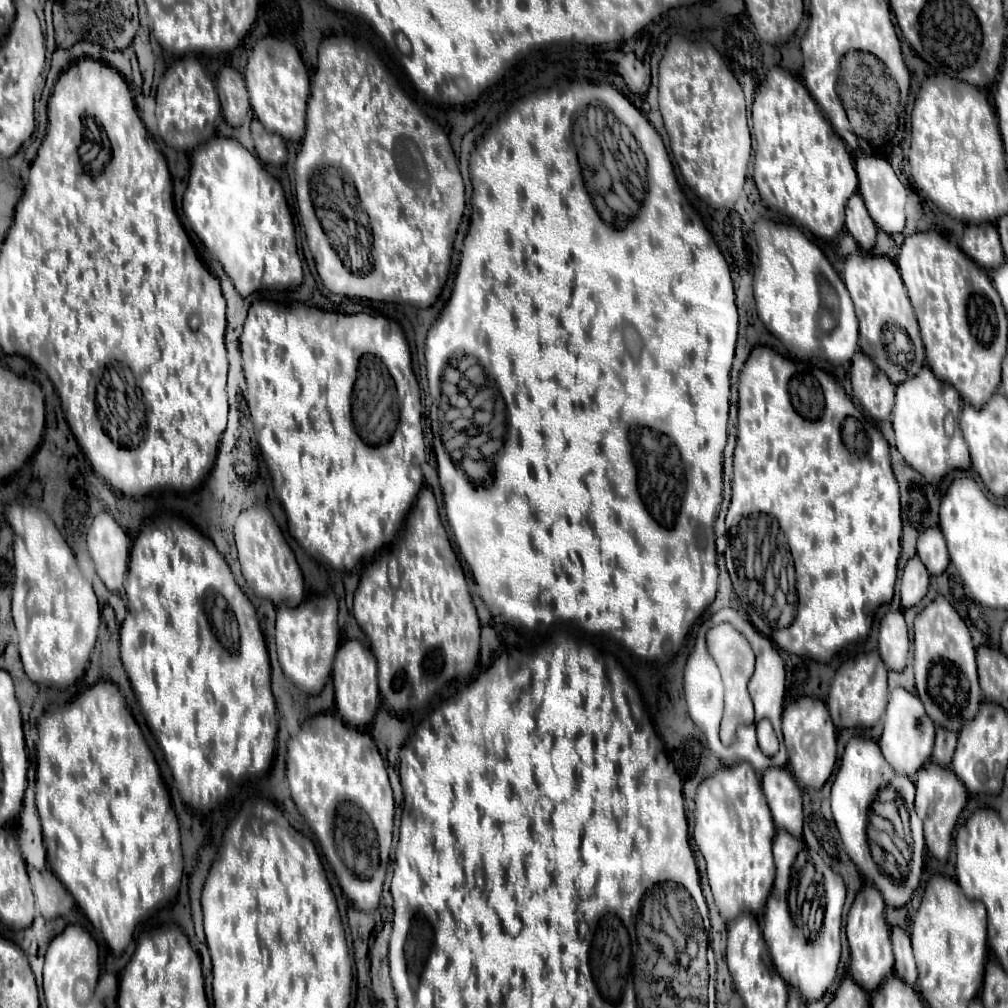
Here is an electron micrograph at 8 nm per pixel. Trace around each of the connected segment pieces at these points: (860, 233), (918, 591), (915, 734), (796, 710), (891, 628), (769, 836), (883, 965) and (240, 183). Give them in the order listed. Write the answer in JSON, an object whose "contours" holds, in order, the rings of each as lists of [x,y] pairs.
{"contours":[[[[855,193],[847,203],[847,231],[857,241],[859,249],[871,251],[875,245],[877,227],[871,223],[871,217],[867,215],[867,209],[863,207],[863,199]]],[[[919,557],[907,561],[901,577],[901,609],[915,607],[929,589],[929,571],[923,567]]],[[[901,687],[891,691],[883,719],[883,735],[879,739],[881,753],[889,763],[889,767],[895,773],[913,777],[925,763],[931,761],[933,739],[935,739],[935,723],[931,723],[931,719],[927,717],[921,699],[915,693],[909,693],[907,689]]],[[[799,699],[785,707],[782,715],[782,732],[789,753],[789,771],[795,781],[807,789],[821,789],[831,777],[837,761],[837,731],[821,701]]],[[[889,611],[879,625],[879,655],[889,671],[901,673],[907,665],[909,637],[901,611]]],[[[749,763],[723,767],[699,785],[695,795],[693,839],[705,857],[715,905],[725,921],[733,921],[741,913],[755,917],[763,913],[775,881],[771,853],[775,833],[759,777]]],[[[865,883],[861,893],[857,895],[849,917],[847,917],[847,941],[851,947],[851,967],[849,973],[857,985],[861,985],[867,993],[875,993],[885,977],[893,971],[893,953],[891,953],[891,931],[885,923],[885,903],[879,891],[871,887],[871,883]]],[[[213,137],[193,155],[189,183],[183,195],[183,213],[205,251],[221,263],[233,287],[241,297],[263,287],[281,287],[283,291],[303,283],[301,259],[295,243],[293,219],[279,181],[275,181],[259,161],[235,139]]]]}

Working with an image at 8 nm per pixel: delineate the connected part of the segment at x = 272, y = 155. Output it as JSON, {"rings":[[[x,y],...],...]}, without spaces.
{"rings":[[[251,119],[251,131],[253,131],[257,155],[263,163],[271,163],[271,165],[287,163],[287,149],[283,139],[279,139],[279,135],[267,135],[267,131],[263,131],[263,127],[255,123],[255,119]]]}

